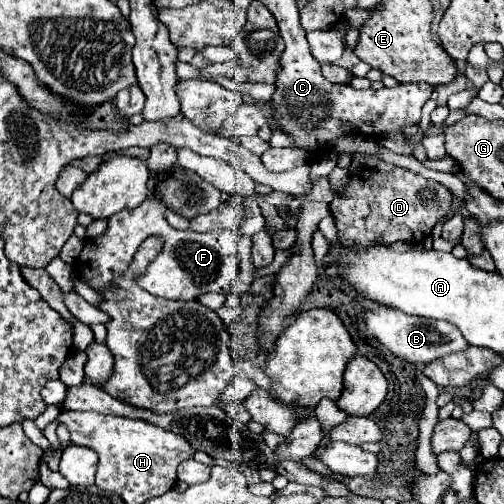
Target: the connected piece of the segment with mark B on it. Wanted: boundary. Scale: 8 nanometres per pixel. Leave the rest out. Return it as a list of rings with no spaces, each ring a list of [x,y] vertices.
[[[377,306],[375,310],[367,310],[367,328],[369,328],[369,334],[375,336],[383,346],[387,346],[395,356],[417,366],[433,362],[453,352],[461,352],[469,346],[463,334],[459,334],[459,328],[451,326],[445,320],[409,316],[409,314],[403,314],[401,310],[393,310],[387,306]]]

